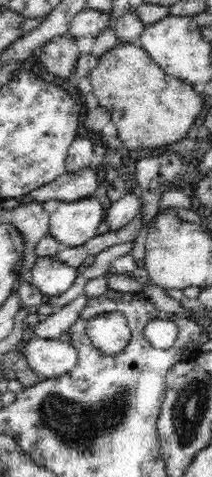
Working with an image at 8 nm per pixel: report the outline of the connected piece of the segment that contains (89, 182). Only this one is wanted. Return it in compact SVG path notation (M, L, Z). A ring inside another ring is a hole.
M90 166L80 168L75 172L66 172L60 175L55 181L43 185L39 189L24 195L20 198L21 205L28 205L28 202L64 201L74 202L78 199L86 199L93 196L98 187L98 175L96 169Z

